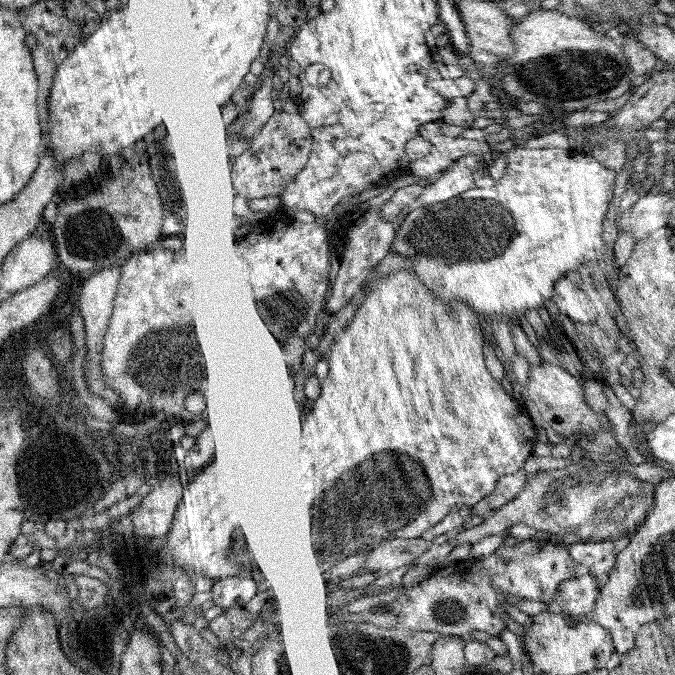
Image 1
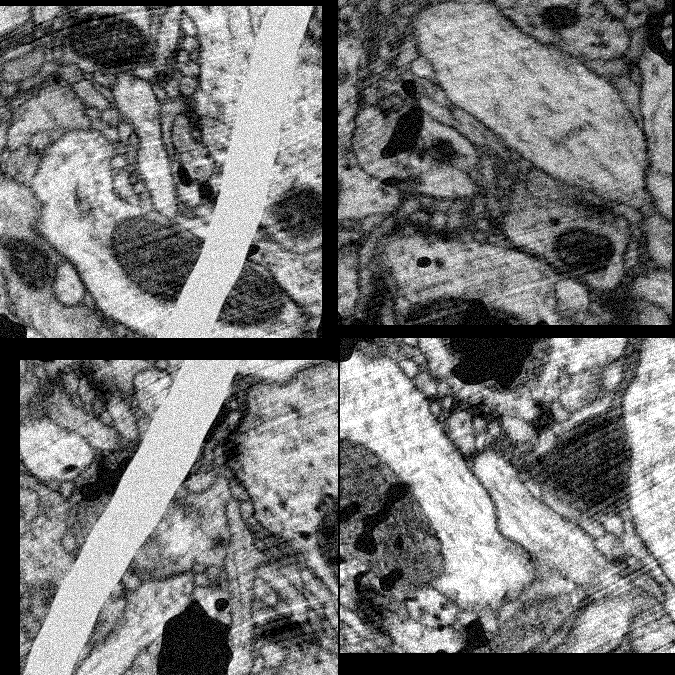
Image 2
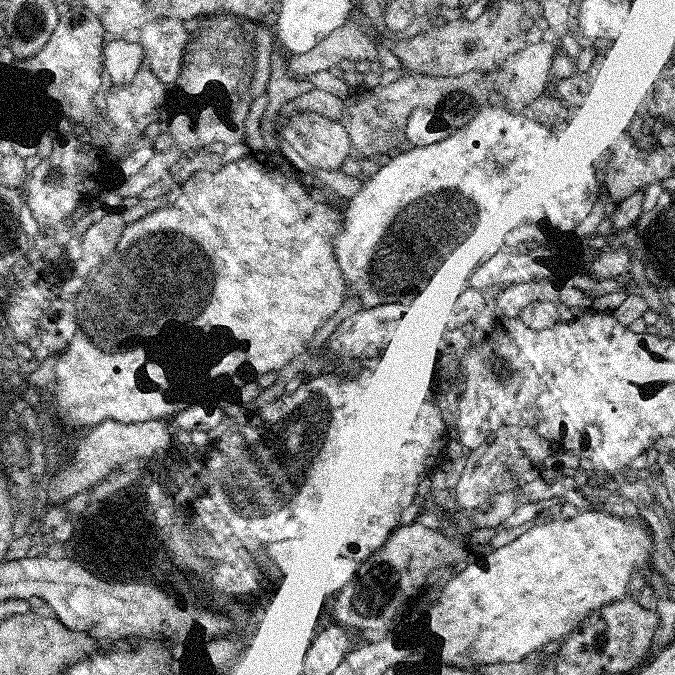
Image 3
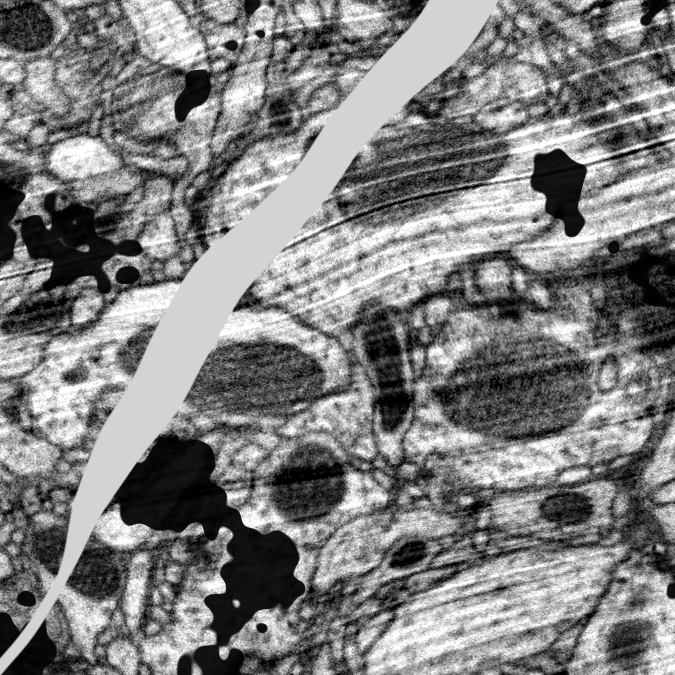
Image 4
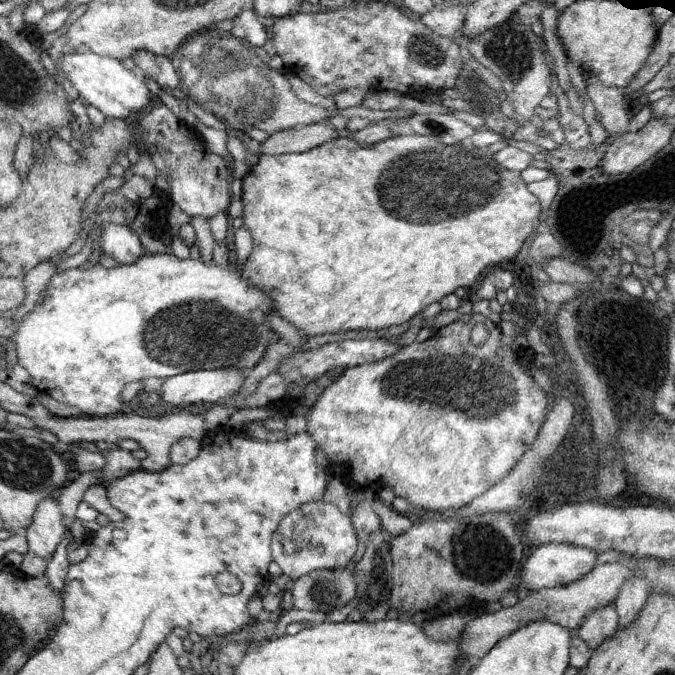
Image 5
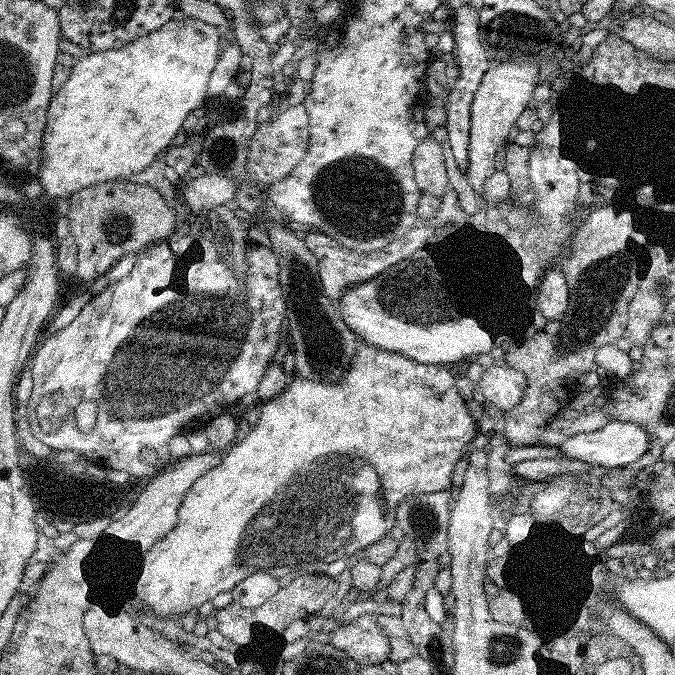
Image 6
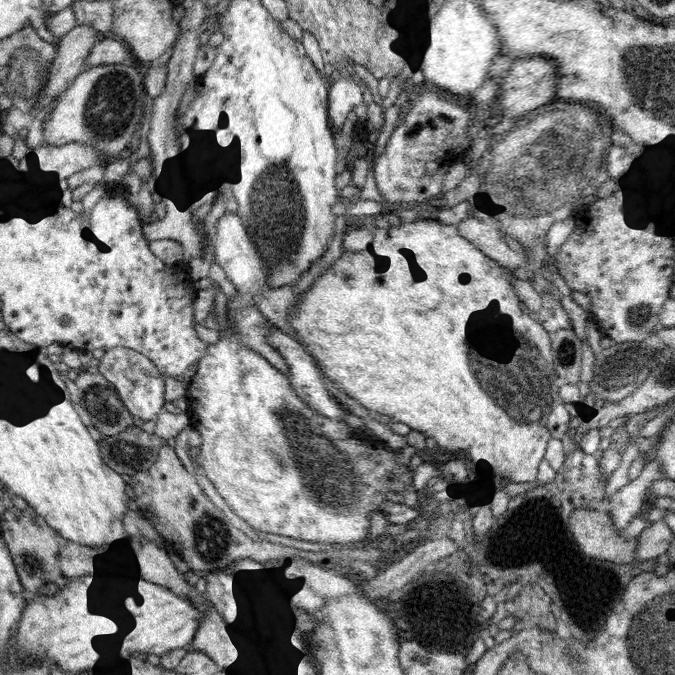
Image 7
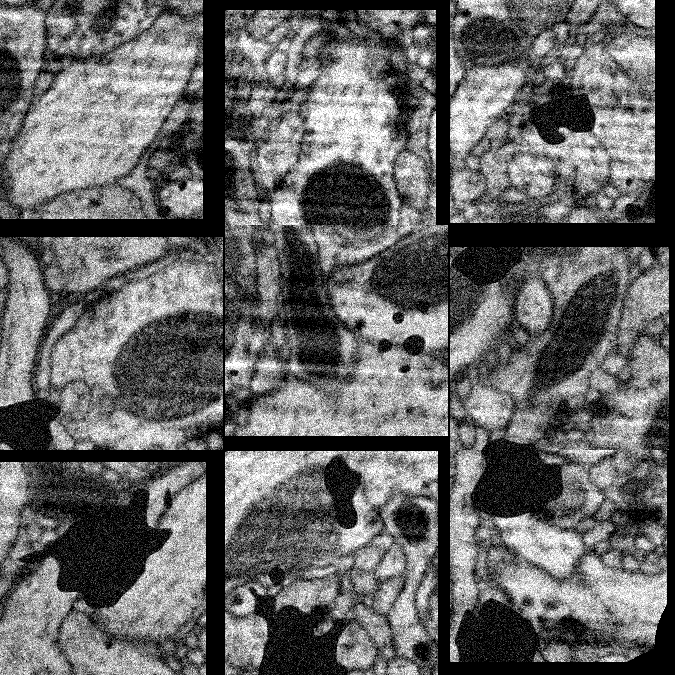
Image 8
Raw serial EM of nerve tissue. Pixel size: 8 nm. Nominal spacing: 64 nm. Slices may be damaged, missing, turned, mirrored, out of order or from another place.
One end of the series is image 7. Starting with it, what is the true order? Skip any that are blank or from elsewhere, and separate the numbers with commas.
7, 5, 1, 3, 2, 4, 6, 8

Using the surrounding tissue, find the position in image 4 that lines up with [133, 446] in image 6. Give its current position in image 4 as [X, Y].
[578, 318]

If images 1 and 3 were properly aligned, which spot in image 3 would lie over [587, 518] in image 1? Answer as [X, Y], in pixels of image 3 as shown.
[201, 73]

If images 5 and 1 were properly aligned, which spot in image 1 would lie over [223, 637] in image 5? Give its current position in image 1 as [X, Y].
[298, 22]

